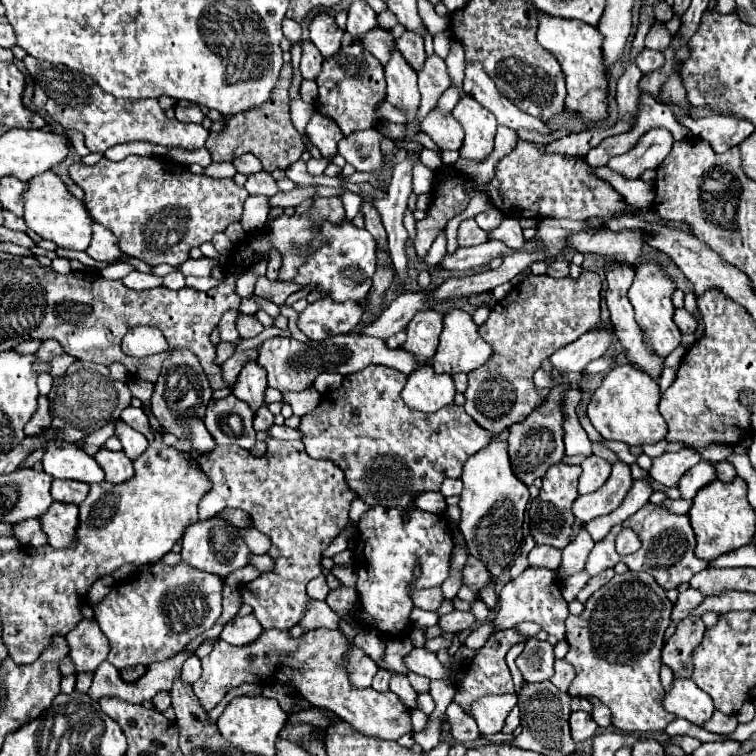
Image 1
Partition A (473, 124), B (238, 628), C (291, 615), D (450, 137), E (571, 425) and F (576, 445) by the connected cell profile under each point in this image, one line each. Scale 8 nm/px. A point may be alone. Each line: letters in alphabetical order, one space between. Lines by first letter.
A
B
C
D
E F

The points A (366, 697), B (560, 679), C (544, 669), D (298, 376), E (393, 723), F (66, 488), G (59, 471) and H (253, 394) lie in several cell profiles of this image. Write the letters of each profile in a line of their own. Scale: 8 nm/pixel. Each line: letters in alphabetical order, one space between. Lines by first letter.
A E
B
C
D
F
G
H

